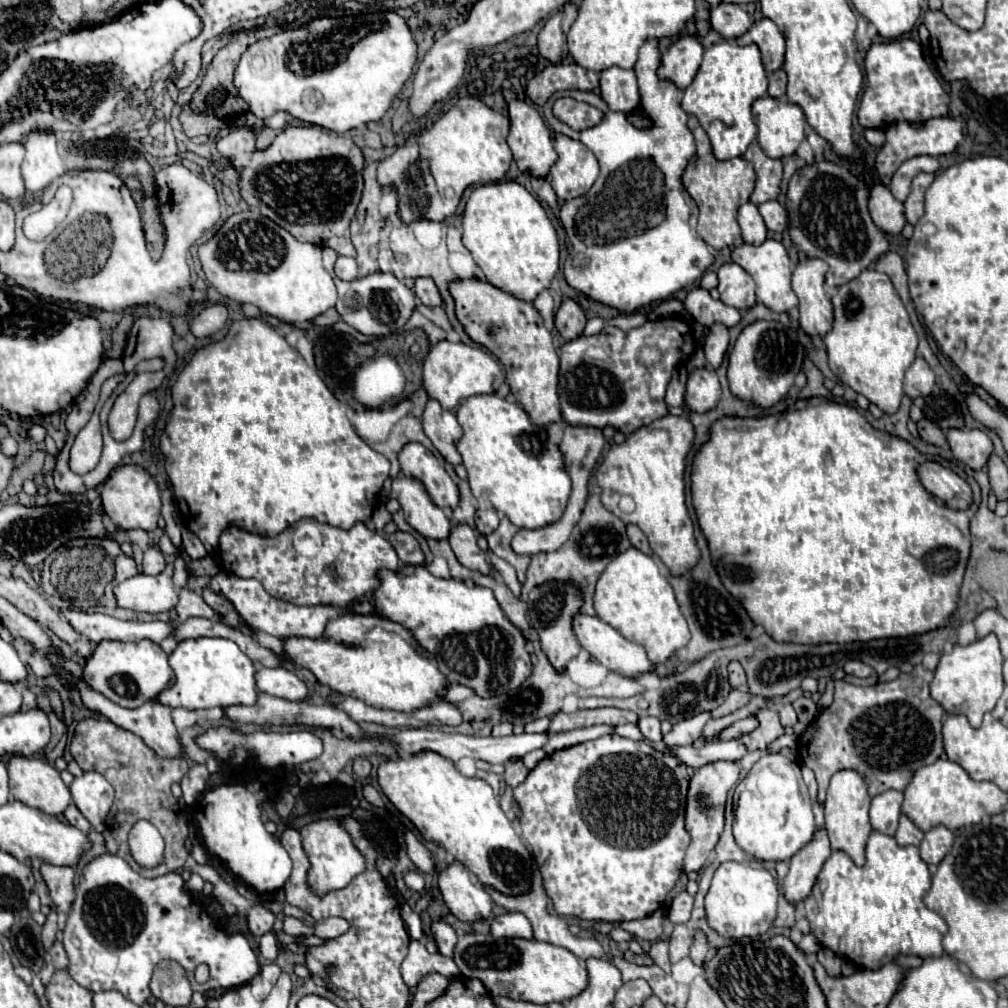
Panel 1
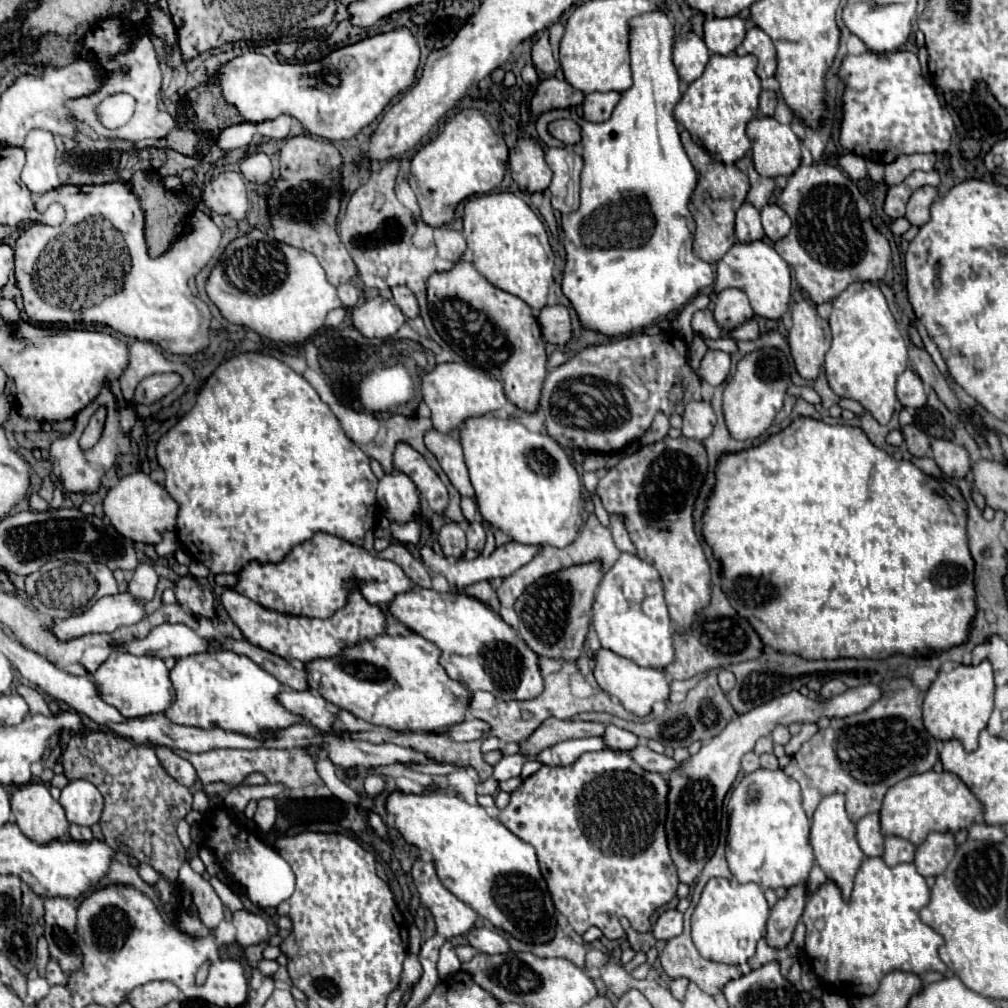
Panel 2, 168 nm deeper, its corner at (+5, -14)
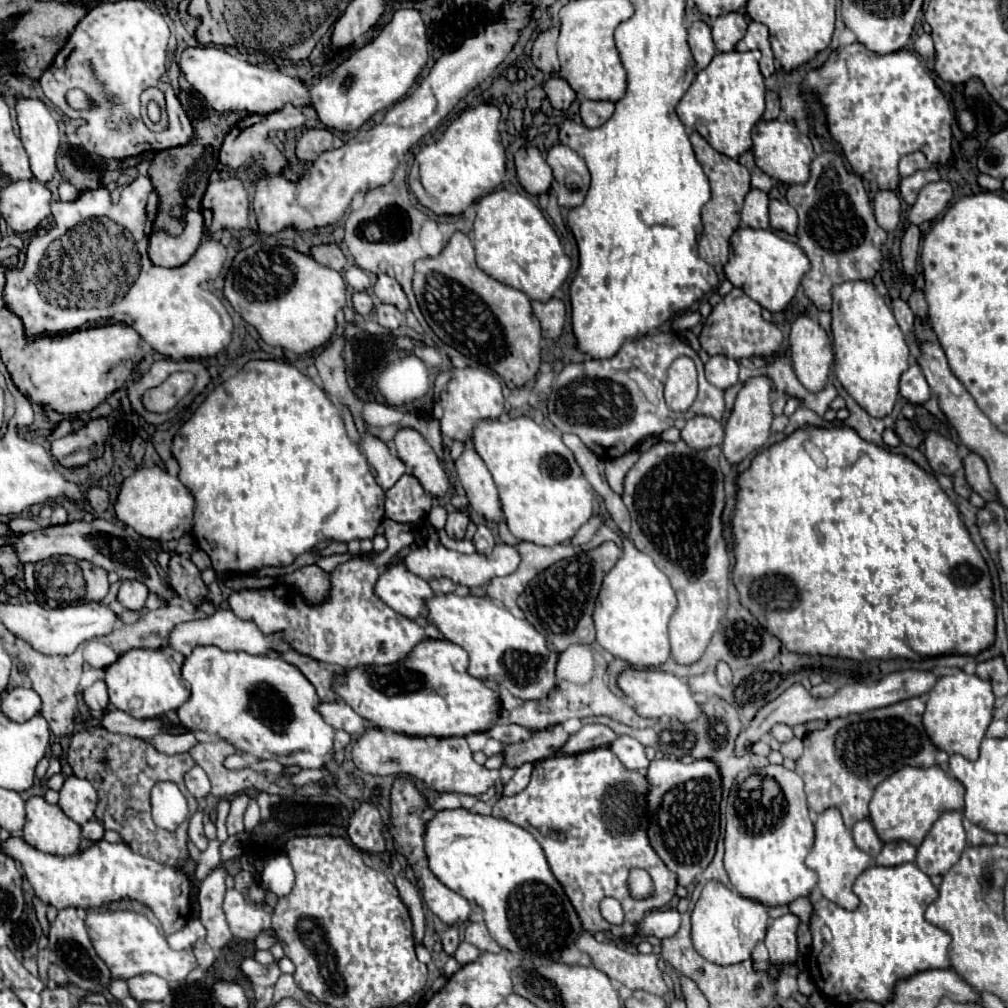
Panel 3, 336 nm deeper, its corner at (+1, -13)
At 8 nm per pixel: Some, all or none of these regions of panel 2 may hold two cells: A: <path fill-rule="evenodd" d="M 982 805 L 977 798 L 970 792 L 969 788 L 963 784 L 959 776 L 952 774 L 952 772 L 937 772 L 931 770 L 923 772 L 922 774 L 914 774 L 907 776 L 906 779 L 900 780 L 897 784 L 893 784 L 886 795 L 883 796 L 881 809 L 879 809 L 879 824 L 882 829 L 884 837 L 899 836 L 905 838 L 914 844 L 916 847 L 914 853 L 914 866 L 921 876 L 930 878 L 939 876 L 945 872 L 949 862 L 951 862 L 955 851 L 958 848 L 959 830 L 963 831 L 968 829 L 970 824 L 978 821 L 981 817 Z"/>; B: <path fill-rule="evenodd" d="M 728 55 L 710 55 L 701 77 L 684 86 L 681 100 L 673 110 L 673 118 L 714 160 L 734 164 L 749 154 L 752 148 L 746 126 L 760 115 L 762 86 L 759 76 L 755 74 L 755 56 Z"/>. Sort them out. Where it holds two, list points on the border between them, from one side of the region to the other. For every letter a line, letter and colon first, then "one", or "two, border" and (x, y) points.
A: two, border (957, 834), (948, 830), (931, 831), (915, 846)
B: one

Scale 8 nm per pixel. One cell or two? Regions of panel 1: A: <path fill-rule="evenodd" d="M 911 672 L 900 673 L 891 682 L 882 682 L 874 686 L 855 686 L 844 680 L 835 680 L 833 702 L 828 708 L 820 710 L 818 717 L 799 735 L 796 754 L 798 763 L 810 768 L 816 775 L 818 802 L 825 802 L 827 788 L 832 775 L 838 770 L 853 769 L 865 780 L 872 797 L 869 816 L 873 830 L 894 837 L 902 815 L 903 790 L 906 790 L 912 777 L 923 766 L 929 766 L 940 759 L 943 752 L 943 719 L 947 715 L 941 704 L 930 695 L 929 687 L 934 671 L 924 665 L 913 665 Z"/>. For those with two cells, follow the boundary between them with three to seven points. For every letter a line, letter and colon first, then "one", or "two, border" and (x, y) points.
A: two, border (902, 791), (887, 789), (872, 797)

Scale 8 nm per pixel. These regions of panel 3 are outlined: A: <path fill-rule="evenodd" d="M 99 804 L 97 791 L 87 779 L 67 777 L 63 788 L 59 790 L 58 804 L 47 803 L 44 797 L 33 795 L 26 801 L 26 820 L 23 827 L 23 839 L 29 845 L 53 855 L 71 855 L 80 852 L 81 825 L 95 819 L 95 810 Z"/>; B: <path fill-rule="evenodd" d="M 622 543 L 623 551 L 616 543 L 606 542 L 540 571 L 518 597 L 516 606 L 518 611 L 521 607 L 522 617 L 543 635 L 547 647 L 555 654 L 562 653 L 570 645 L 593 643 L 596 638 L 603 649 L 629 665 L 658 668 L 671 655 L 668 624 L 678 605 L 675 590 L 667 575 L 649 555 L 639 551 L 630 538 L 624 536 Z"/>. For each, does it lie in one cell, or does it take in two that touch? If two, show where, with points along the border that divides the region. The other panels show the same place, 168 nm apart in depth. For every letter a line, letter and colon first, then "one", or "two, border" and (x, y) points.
A: two, border (58, 803), (58, 806), (80, 825)
B: two, border (621, 551), (614, 564), (604, 574), (594, 600), (591, 618), (596, 637)

